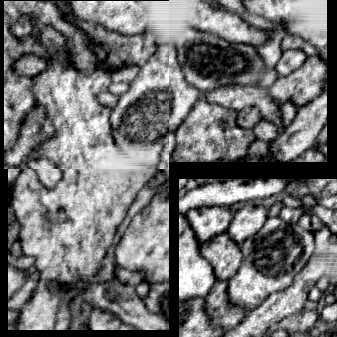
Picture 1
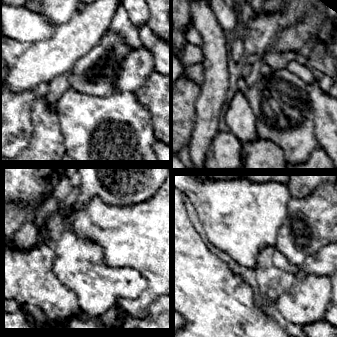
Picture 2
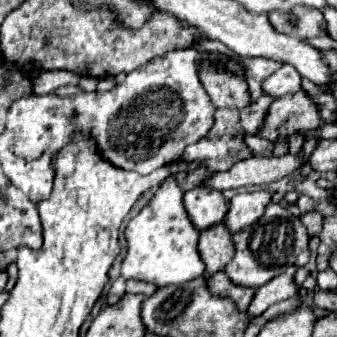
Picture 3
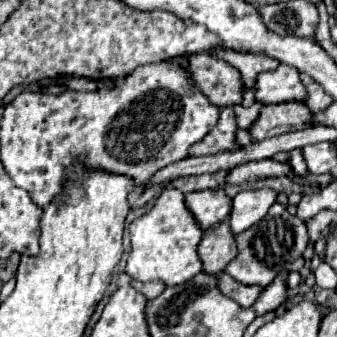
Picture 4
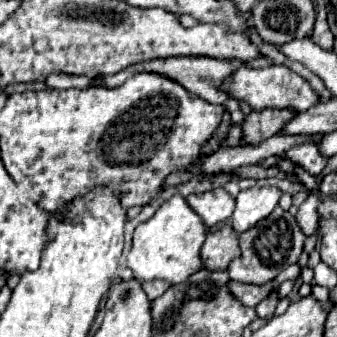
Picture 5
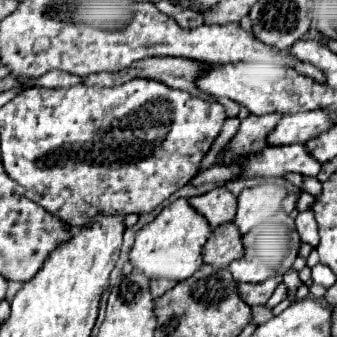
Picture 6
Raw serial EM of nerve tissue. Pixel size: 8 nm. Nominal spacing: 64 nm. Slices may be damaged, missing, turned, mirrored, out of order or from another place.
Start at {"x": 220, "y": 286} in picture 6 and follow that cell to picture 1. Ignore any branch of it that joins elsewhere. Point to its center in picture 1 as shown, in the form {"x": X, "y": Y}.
{"x": 187, "y": 323}

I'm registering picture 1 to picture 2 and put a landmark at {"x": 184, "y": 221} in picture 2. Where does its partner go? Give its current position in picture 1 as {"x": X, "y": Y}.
{"x": 138, "y": 189}

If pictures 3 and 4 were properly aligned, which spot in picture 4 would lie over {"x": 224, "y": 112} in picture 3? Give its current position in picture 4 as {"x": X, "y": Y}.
{"x": 224, "y": 112}

